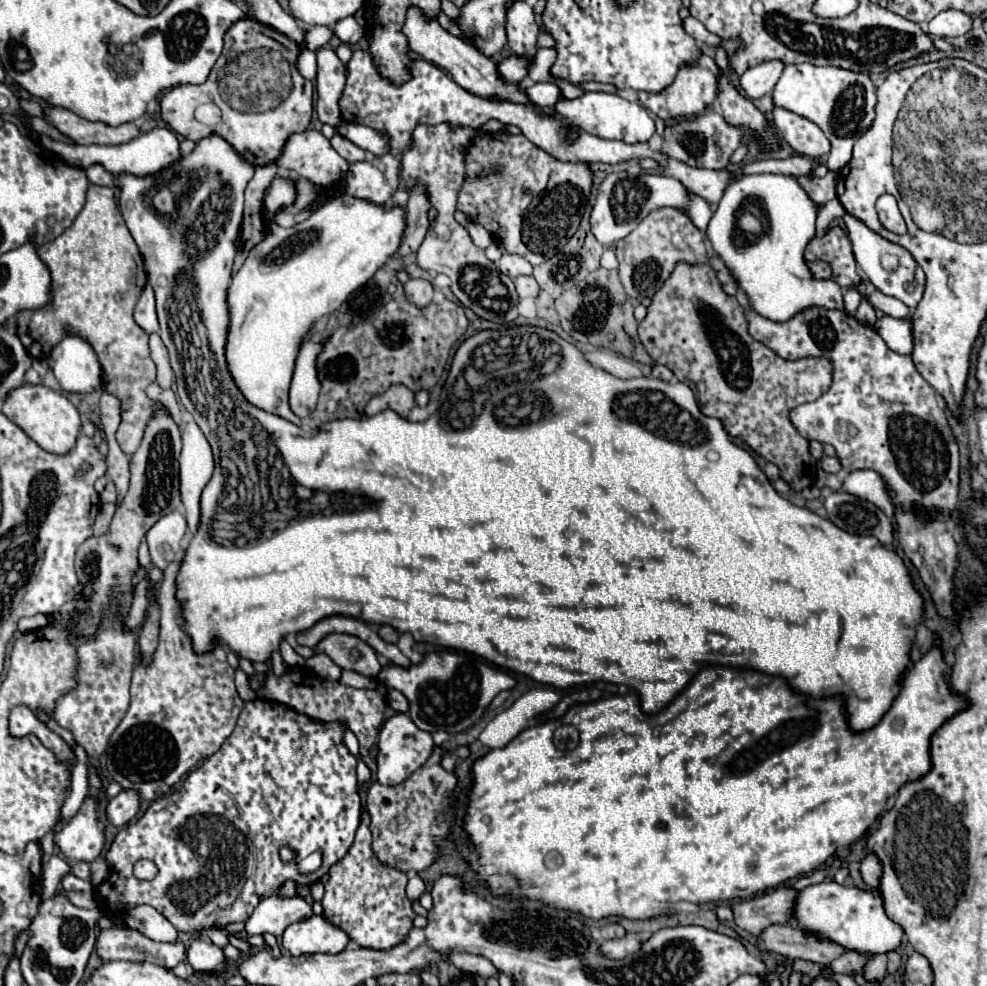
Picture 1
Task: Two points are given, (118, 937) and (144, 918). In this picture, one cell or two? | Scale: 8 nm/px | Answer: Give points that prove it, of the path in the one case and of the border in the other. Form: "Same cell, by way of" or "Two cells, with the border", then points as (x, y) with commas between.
Two cells, with the border (123, 925), (138, 930), (138, 932), (147, 936), (150, 940), (155, 940), (156, 942), (176, 943), (179, 941)

